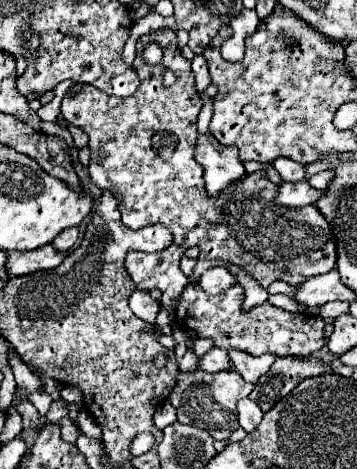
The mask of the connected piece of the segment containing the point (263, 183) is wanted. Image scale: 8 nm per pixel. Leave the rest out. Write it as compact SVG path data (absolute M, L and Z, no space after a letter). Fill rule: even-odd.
M159 29L153 31L145 37L139 37L137 47L143 47L147 43L159 43L165 51L163 59L157 65L149 65L143 61L141 51L137 53L137 59L133 63L133 69L139 75L141 85L137 91L129 97L113 97L107 93L101 93L93 85L77 83L63 99L61 103L61 113L67 123L77 126L89 135L89 149L91 149L91 161L89 161L89 175L93 183L99 189L107 189L115 195L121 211L121 223L133 231L143 229L153 223L163 223L175 233L175 243L161 251L161 255L147 255L141 251L129 251L125 257L125 269L135 283L137 289L161 289L163 291L163 305L169 309L175 309L177 297L181 295L183 289L190 283L189 279L179 269L179 259L185 249L189 247L199 247L201 249L201 259L221 259L225 263L237 265L241 271L251 275L261 287L269 287L273 281L285 281L289 285L301 285L301 281L307 281L313 275L329 273L337 265L337 245L335 237L331 231L329 221L321 215L321 211L315 205L307 205L301 209L291 209L285 205L275 203L277 195L277 185L267 179L263 171L249 173L241 177L241 181L235 181L221 193L221 197L209 197L205 191L205 181L203 181L203 169L195 161L193 151L197 140L197 115L203 107L203 101L199 97L199 91L195 89L195 77L191 71L191 61L187 61L179 47L177 47L177 37L171 29ZM171 69L175 73L175 83L171 87L163 85L163 71ZM103 103L117 103L113 109L102 109ZM169 129L179 137L177 149L171 155L171 159L161 159L151 145L151 139L155 131Z

